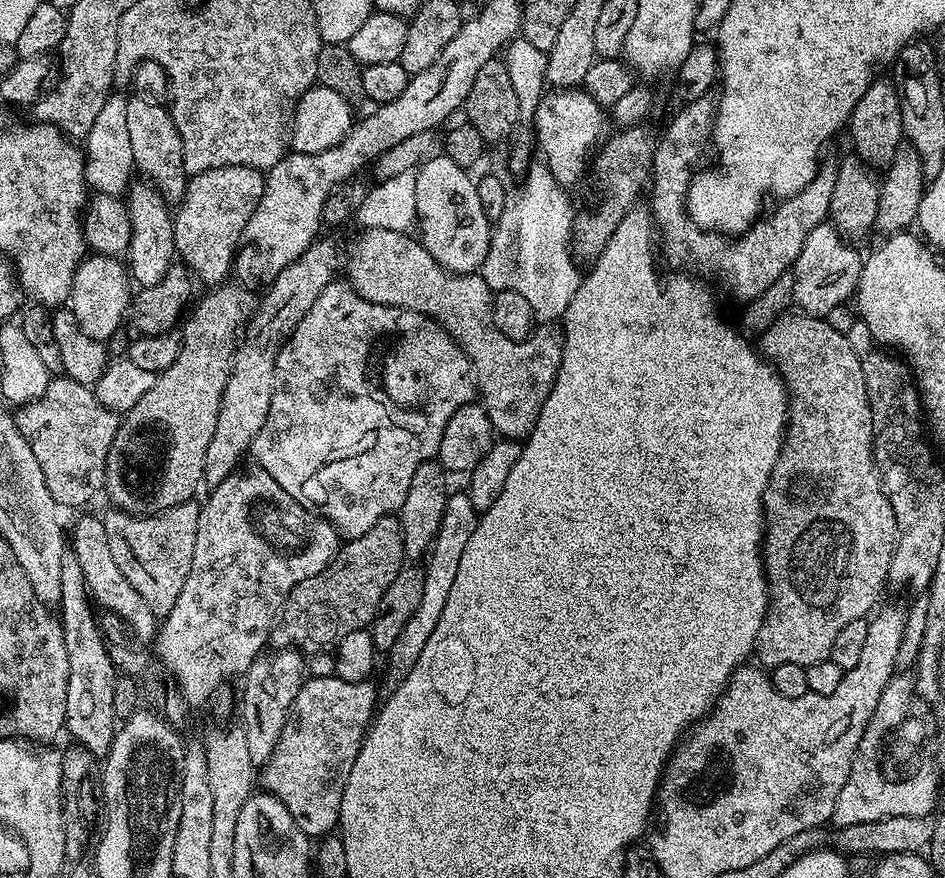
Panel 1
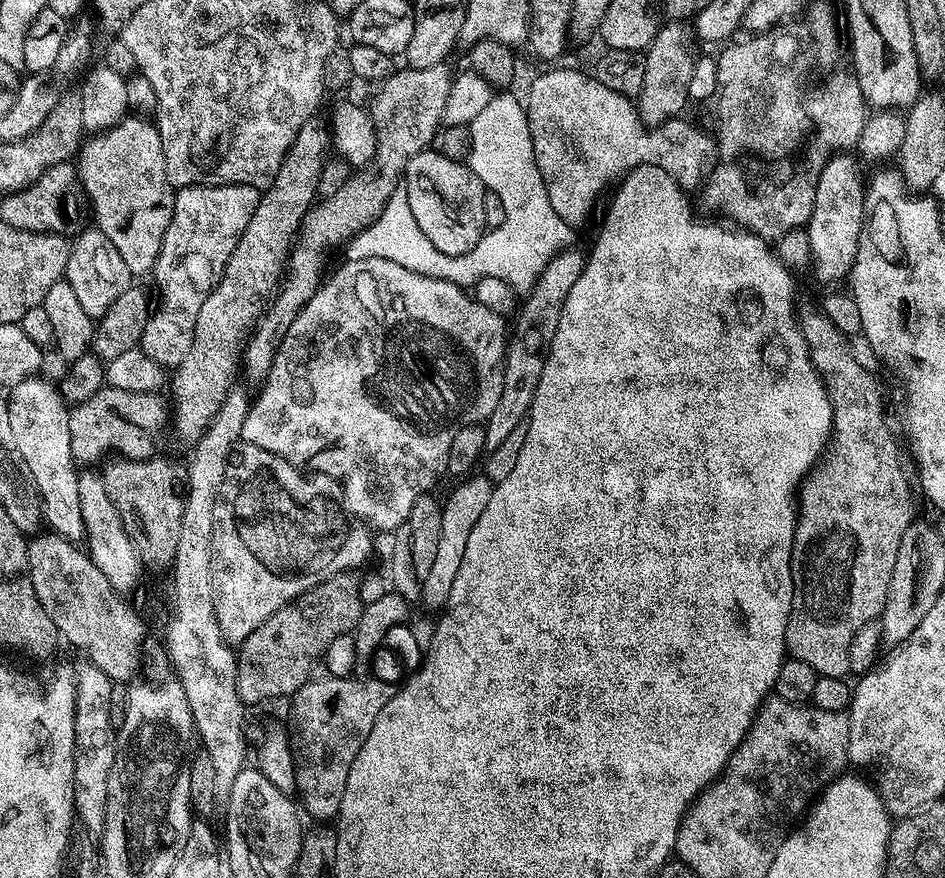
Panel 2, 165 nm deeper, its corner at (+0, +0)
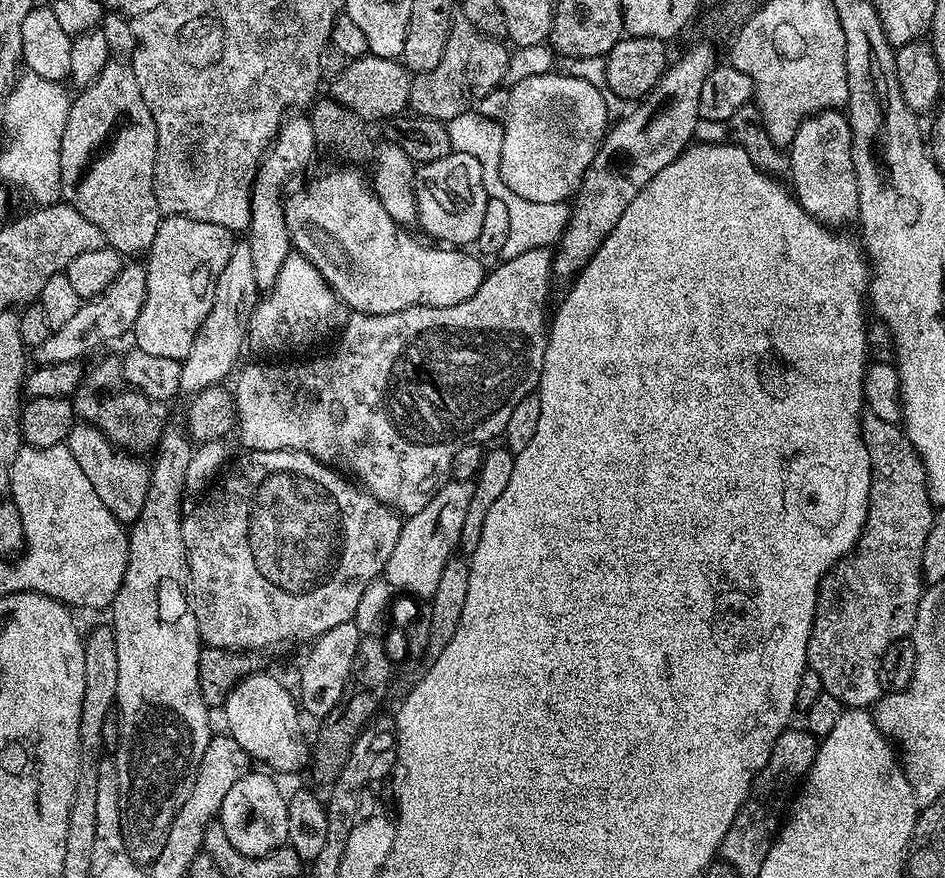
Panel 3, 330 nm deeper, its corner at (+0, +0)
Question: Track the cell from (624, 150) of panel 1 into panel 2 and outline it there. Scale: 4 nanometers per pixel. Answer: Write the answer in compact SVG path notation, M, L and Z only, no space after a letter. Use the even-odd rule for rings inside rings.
M680 18L669 19L669 24L661 23L656 29L656 37L643 53L646 62L646 79L638 97L638 109L641 119L648 126L666 123L672 117L679 117L683 108L690 104L688 91L690 77L694 75L694 66L698 59L696 52L697 37L691 23Z

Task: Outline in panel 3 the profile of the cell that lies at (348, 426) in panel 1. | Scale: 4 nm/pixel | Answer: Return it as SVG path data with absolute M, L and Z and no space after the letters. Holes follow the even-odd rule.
M535 248L535 249L534 249L534 250L526 250L526 251L525 251L525 252L523 252L523 253L522 253L522 254L518 254L518 255L517 255L517 256L509 256L509 257L507 257L507 258L504 258L504 259L501 259L501 260L500 260L500 261L499 261L499 263L500 263L500 262L501 262L501 264L500 264L500 265L498 265L498 266L497 266L497 268L496 268L496 269L494 269L494 270L493 270L493 272L492 272L492 269L491 269L491 271L489 271L489 272L488 272L488 273L487 273L487 275L485 275L485 278L484 278L484 281L483 281L483 282L482 282L482 286L481 286L481 287L480 287L480 288L479 288L479 290L477 290L477 292L476 292L476 293L475 293L475 294L473 294L473 295L472 295L472 297L471 297L471 298L470 298L470 299L469 299L469 300L467 300L467 301L466 301L466 302L458 302L458 306L432 306L432 305L430 305L430 304L416 304L416 305L414 305L414 307L412 307L412 308L403 308L403 309L402 309L402 310L398 310L398 311L397 311L397 312L390 312L390 313L388 313L388 314L366 314L366 313L365 313L365 312L358 312L358 313L355 313L355 314L352 314L352 315L351 315L351 316L350 316L350 318L349 318L349 320L348 320L348 324L347 324L347 325L345 325L345 327L344 327L344 329L343 329L343 331L341 331L341 332L340 332L340 333L339 333L339 336L338 336L338 339L340 339L340 341L338 341L338 342L337 342L337 344L336 344L336 349L334 349L334 350L333 350L333 352L332 352L332 353L330 353L330 354L329 354L329 356L316 356L316 357L314 357L314 358L313 358L313 360L300 360L300 361L298 361L298 362L297 362L297 364L248 364L248 365L246 365L246 366L245 366L245 368L244 368L244 369L242 369L242 368L243 368L243 367L241 367L241 368L240 368L240 369L239 369L239 372L240 372L240 371L241 371L241 372L240 372L240 377L238 377L238 376L239 376L239 372L238 372L238 375L237 375L237 376L236 376L236 377L235 377L235 380L236 380L236 379L237 379L237 380L236 380L236 388L235 388L235 387L234 387L234 395L235 395L235 397L236 397L236 419L237 419L237 421L238 421L238 433L239 433L239 432L240 432L240 440L241 440L241 442L242 442L242 443L244 443L244 444L245 444L245 445L244 445L244 446L243 446L243 447L244 447L244 448L245 448L245 449L248 449L248 450L251 450L251 451L254 451L254 452L269 452L269 451L270 451L270 450L286 450L286 449L287 449L287 448L292 448L292 449L294 449L294 450L295 450L295 452L309 452L309 454L311 454L311 456L315 456L315 457L316 457L316 459L318 459L318 460L323 460L323 461L325 461L325 462L332 462L332 461L335 461L335 459L334 459L334 458L335 458L335 456L337 456L337 458L338 458L338 459L340 459L340 460L345 460L345 462L346 462L346 463L348 463L348 464L349 464L349 466L350 466L350 467L352 467L352 468L353 468L353 470L354 470L354 471L356 471L356 476L357 476L357 477L356 477L356 476L355 476L355 479L356 479L356 480L357 480L357 481L359 481L359 483L360 483L360 484L361 484L361 485L362 485L362 487L363 487L363 489L364 489L364 491L366 491L366 492L369 492L369 493L370 493L370 494L371 494L371 495L372 495L372 496L373 496L373 497L374 497L374 498L378 498L378 499L379 499L379 500L380 500L380 501L382 501L382 502L383 502L383 504L388 504L388 505L389 505L389 506L391 506L391 508L395 508L395 509L396 509L396 511L397 511L397 512L399 512L399 513L400 513L400 515L401 515L401 517L404 517L404 518L407 518L407 517L410 517L410 516L413 516L413 515L414 515L414 514L418 514L418 510L422 510L422 506L426 506L426 502L430 502L430 498L431 498L431 497L432 497L432 496L433 496L433 494L435 494L435 493L436 493L436 492L437 492L437 491L438 491L438 489L439 489L439 488L440 488L440 485L441 485L441 484L443 484L443 483L445 483L445 481L447 481L447 480L448 480L448 479L449 479L449 476L450 476L450 473L451 473L451 471L452 471L452 459L453 459L453 458L454 458L454 454L458 454L458 450L462 450L462 446L466 446L466 445L467 445L467 444L479 444L479 445L481 445L481 446L484 446L484 445L487 445L487 444L488 444L488 443L489 443L489 442L492 442L492 441L488 441L488 442L487 442L487 440L492 440L492 439L494 439L494 438L495 438L495 436L496 436L496 439L497 439L497 437L499 437L499 436L500 436L500 435L501 435L501 433L503 433L503 430L504 430L504 427L505 427L505 426L506 426L506 421L507 421L507 420L508 420L508 419L509 419L509 418L510 418L510 413L511 413L511 412L512 412L512 411L514 411L514 406L518 406L518 402L522 402L522 398L526 398L526 394L530 394L530 393L531 393L531 392L535 392L535 391L537 391L537 389L539 389L539 386L540 386L540 375L541 375L541 374L542 374L542 362L543 362L543 361L544 361L544 351L545 351L545 350L546 350L546 346L547 346L547 345L548 345L548 337L547 337L547 335L546 335L546 321L547 321L547 320L548 320L548 319L549 319L549 316L550 316L550 308L549 308L549 312L548 312L548 291L550 291L550 290L551 290L551 288L552 288L552 276L553 276L553 277L554 277L554 256L553 256L553 253L552 253L552 252L551 252L551 251L549 251L549 249L548 249L548 248Z

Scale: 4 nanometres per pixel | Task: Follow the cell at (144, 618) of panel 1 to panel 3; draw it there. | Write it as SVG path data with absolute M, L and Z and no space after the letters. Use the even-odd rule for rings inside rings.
M76 422L68 432L66 439L70 454L78 461L78 466L90 478L90 486L94 486L94 494L102 498L102 502L114 514L114 518L125 526L130 526L142 514L142 506L148 493L150 468L143 464L139 455L111 444L100 429L87 422Z

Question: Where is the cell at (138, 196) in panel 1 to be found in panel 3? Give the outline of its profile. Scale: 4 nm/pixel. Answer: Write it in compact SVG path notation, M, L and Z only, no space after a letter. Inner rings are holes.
M109 62L96 80L79 94L80 97L72 100L60 143L60 195L82 218L90 218L90 222L102 230L107 247L121 254L147 253L162 219L154 182L158 134L150 106L146 106L146 98L142 98L142 90L138 90L138 78L134 78L134 70L128 62Z

